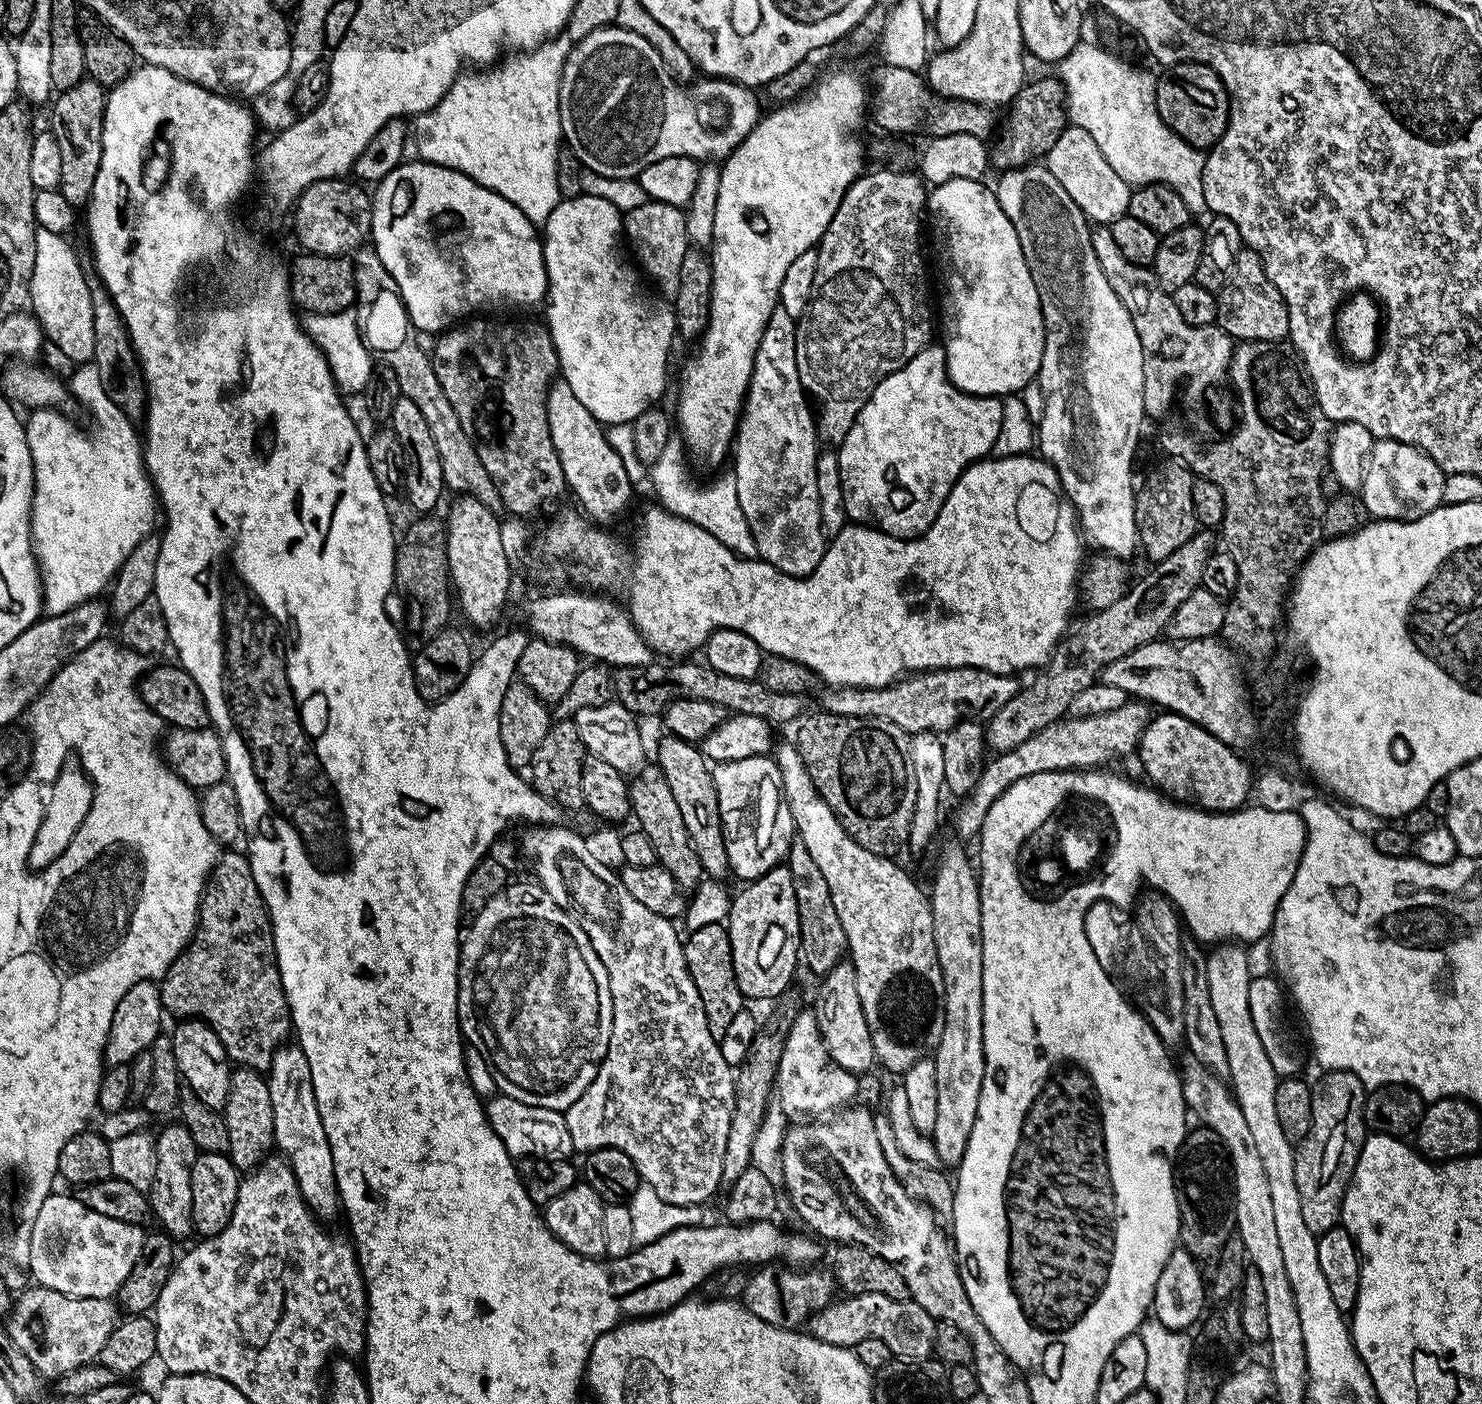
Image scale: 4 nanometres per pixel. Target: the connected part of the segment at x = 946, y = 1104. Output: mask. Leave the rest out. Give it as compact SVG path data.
M960 842L948 844L940 852L940 861L936 864L936 878L930 888L930 903L932 905L932 917L934 918L934 946L938 950L938 966L942 970L942 982L944 983L944 1029L940 1045L934 1053L936 1061L936 1077L938 1078L938 1118L934 1118L934 1128L930 1137L937 1148L937 1158L941 1165L952 1164L958 1166L966 1154L966 1146L970 1138L970 1130L974 1130L974 1118L978 1114L978 1098L982 1094L982 1078L984 1077L984 1043L982 1042L982 902L980 901L980 881L977 869L968 861L964 853L965 845Z

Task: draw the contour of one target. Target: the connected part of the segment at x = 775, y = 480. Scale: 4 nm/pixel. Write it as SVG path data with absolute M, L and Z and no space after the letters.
M779 306L774 310L774 314L770 314L770 322L766 322L766 330L758 342L754 358L748 397L744 400L744 410L740 414L740 423L736 431L734 475L738 486L738 502L742 502L742 514L746 514L750 534L754 534L756 556L791 576L808 576L814 570L814 566L822 562L826 537L818 510L818 424L814 419L813 409L812 412L808 409L810 400L798 378L796 324L797 317L786 314L786 310Z

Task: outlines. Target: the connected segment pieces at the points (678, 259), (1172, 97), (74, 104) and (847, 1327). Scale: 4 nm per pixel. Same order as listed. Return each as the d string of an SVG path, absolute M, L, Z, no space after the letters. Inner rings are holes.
M648 199L642 206L634 206L634 210L623 213L622 232L627 243L628 240L632 243L637 262L644 267L643 275L656 283L655 291L664 298L676 296L683 256L690 248L685 209Z
M1183 60L1165 72L1168 73L1156 82L1156 105L1162 122L1166 122L1166 126L1187 144L1201 150L1211 149L1220 141L1228 125L1228 91L1223 82L1213 68L1196 60Z
M82 79L70 90L59 93L51 101L50 131L58 138L62 157L62 182L59 191L74 206L84 206L94 190L98 166L102 166L102 130L104 129L104 101L106 90L98 82Z
M858 1294L833 1299L831 1304L808 1319L806 1328L810 1335L822 1342L830 1342L830 1346L850 1349L855 1349L856 1344L866 1338L882 1338L882 1342L890 1346L893 1357L915 1362L927 1360L933 1355L937 1323L933 1316L926 1314L926 1310L922 1310L922 1306L918 1306L918 1302L911 1298L895 1300L886 1298L886 1294Z

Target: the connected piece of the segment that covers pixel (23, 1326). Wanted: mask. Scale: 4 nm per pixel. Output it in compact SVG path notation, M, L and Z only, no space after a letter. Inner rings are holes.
M31 1287L15 1297L12 1310L6 1317L8 1337L14 1346L30 1358L44 1378L59 1378L70 1370L93 1363L118 1323L117 1301L112 1298L78 1298L58 1294L58 1290Z

